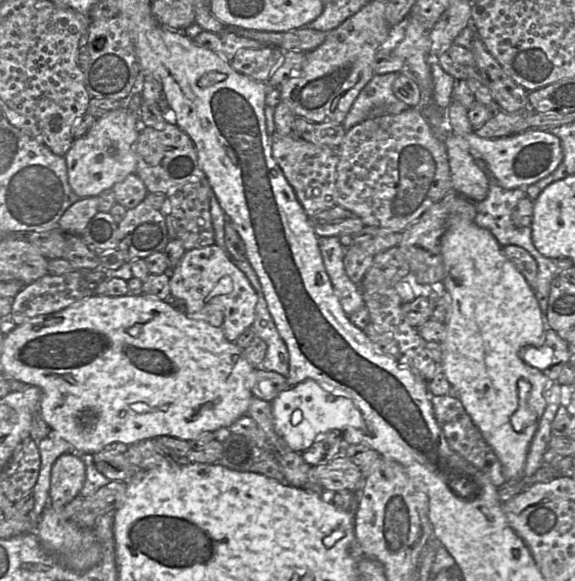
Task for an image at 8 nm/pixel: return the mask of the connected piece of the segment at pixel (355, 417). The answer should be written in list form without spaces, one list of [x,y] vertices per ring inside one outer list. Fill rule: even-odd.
[[[306,379],[283,390],[271,401],[271,406],[275,432],[290,449],[300,454],[314,443],[319,433],[343,431],[348,427],[362,429],[365,426],[360,410],[351,399],[329,392],[313,379]],[[295,410],[302,412],[302,420],[297,425],[291,423]]]

